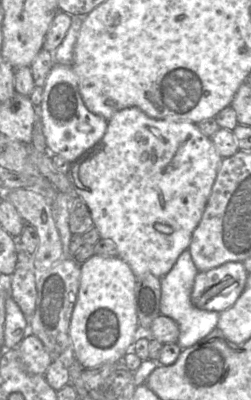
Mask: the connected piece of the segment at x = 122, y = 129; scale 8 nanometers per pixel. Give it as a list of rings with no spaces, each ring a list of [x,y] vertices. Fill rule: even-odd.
[[[128,107],[117,111],[108,120],[106,132],[96,146],[84,153],[76,161],[71,162],[69,178],[74,196],[81,197],[87,205],[100,238],[114,241],[117,246],[118,257],[129,265],[136,278],[142,275],[154,275],[162,278],[172,269],[180,254],[189,248],[192,234],[202,218],[222,159],[211,138],[203,134],[197,124],[183,120],[154,119],[137,107]]]

